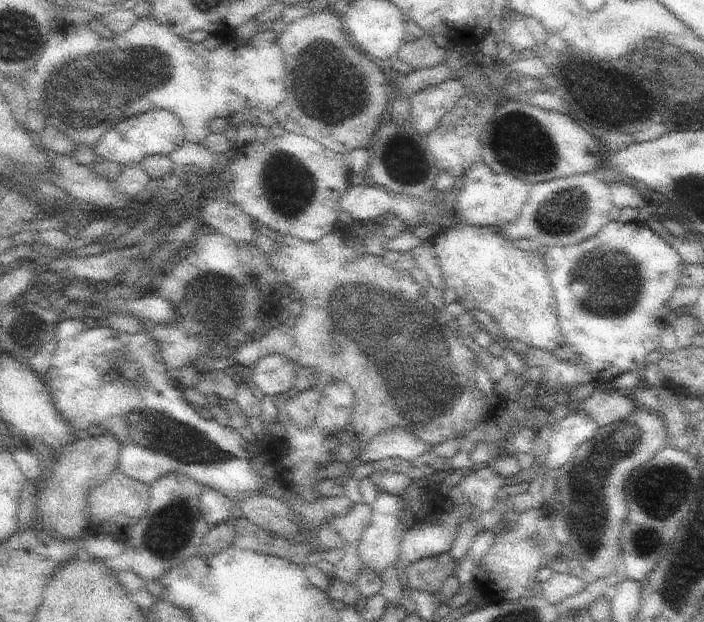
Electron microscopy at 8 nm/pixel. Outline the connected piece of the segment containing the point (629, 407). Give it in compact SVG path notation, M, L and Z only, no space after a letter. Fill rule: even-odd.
M596 388L581 404L599 427L628 418L638 407L637 401L618 389Z

